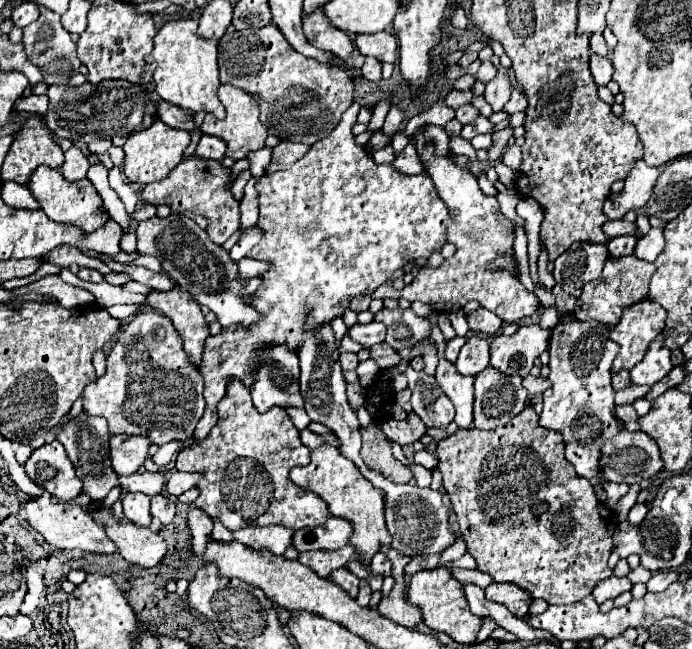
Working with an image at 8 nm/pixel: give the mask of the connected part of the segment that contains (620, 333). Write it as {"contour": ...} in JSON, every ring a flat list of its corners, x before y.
{"contour":[[650,298,626,308,622,320,610,330,610,338,620,346,612,370,630,370,638,364,644,358,648,344,664,330,664,322,666,310,660,308,660,304,650,302]]}

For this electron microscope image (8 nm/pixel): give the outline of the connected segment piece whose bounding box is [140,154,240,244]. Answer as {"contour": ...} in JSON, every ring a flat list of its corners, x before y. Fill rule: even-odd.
{"contour":[[198,156,182,158,182,162,166,176,164,180,152,182,142,186,142,200,148,204,164,204,170,206,172,212,196,212,200,216,206,216,210,220,208,236,216,244,224,244,240,226,240,202,230,192,232,182,232,170,222,166,216,160,200,160]]}

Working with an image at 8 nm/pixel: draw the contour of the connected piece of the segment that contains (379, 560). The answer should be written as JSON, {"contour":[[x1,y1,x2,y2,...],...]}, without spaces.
{"contour":[[378,552,374,558,372,558,372,562,368,564,368,570,372,572,372,574,380,574,380,576,390,576,390,560,382,554,382,552]]}

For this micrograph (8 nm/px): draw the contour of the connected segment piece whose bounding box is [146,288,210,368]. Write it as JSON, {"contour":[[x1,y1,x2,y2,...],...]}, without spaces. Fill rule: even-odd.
{"contour":[[176,288,174,292,160,292,150,290,146,294,148,306,154,310,160,310,166,314,180,336,184,338,184,350,194,364,194,368,200,368,202,352,204,352,204,340,208,338,208,326,204,320,204,314,200,312,200,306,190,298,188,292]]}

